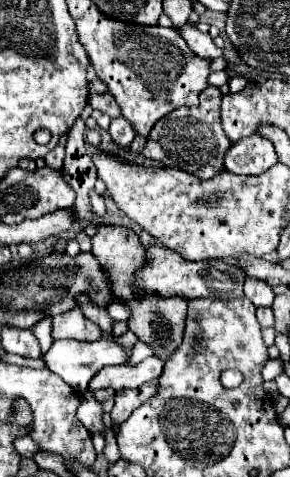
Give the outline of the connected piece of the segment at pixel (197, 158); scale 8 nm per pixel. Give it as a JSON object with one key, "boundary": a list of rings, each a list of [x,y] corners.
{"boundary":[[[208,87],[202,91],[200,107],[180,107],[162,117],[148,135],[144,155],[164,163],[166,167],[182,169],[202,179],[210,179],[220,173],[224,169],[222,159],[230,147],[230,139],[226,139],[226,133],[220,127],[220,99],[220,91],[216,87]]]}

